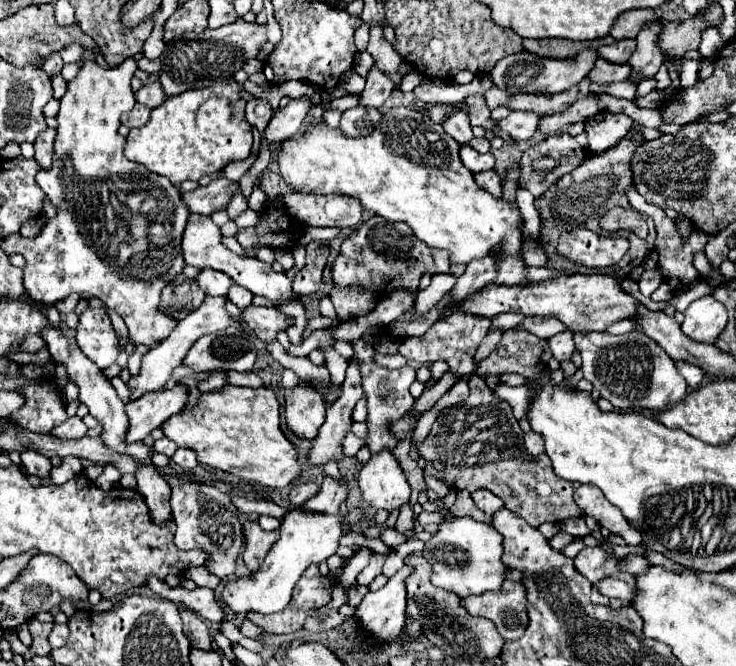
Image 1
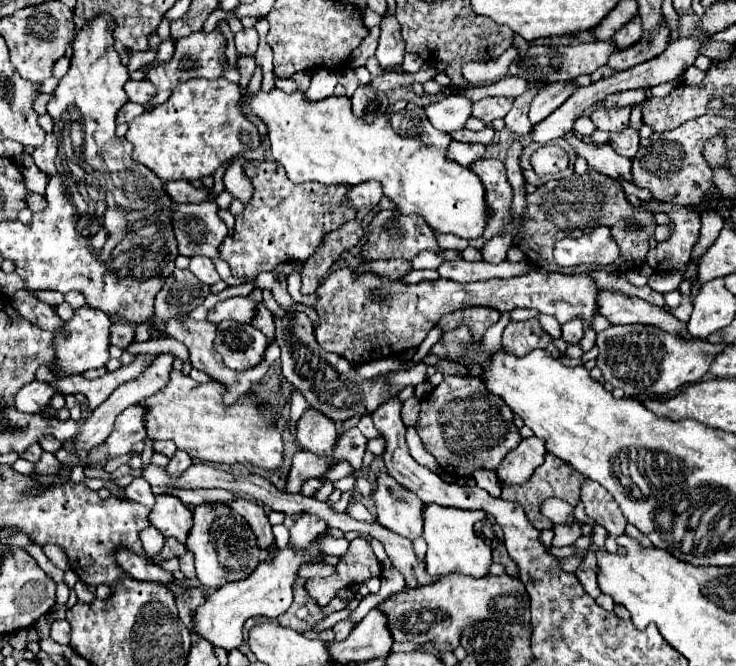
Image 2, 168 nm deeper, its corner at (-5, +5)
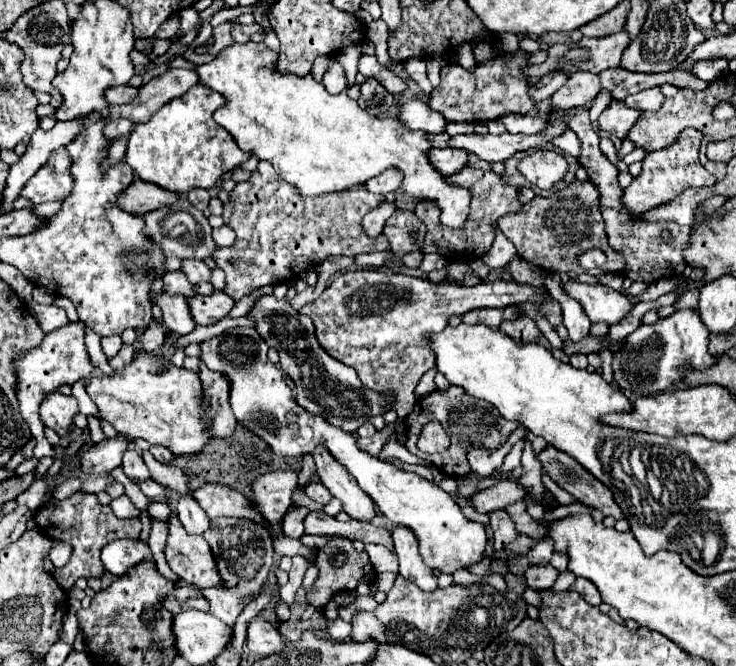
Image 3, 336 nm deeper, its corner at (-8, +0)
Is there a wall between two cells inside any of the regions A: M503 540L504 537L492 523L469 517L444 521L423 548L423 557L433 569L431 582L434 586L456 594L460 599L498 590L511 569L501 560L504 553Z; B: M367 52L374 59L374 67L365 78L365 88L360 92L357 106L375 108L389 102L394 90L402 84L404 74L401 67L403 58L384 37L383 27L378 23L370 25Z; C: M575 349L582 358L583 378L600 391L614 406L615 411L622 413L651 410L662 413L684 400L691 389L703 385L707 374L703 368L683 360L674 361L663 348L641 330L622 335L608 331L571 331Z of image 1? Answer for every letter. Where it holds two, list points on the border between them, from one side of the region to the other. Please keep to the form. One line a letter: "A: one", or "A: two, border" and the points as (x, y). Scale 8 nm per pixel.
A: one
B: two, border (375, 64), (389, 77), (395, 89)
C: two, border (675, 361), (674, 365), (677, 371), (690, 389)

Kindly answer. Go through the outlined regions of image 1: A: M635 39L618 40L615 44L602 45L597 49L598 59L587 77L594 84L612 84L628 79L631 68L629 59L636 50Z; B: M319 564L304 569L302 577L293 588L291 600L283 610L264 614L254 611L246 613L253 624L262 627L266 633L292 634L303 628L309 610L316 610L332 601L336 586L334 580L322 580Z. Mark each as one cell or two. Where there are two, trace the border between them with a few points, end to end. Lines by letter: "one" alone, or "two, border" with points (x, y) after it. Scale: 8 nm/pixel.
A: two, border (598, 57), (602, 57), (612, 63), (627, 63)
B: one

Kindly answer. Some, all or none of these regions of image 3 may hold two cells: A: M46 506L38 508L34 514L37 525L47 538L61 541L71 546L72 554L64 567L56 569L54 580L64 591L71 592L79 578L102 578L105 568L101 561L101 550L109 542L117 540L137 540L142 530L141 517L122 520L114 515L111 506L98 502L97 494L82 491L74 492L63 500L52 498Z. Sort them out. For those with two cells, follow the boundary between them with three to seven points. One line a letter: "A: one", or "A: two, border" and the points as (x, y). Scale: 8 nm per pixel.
A: one

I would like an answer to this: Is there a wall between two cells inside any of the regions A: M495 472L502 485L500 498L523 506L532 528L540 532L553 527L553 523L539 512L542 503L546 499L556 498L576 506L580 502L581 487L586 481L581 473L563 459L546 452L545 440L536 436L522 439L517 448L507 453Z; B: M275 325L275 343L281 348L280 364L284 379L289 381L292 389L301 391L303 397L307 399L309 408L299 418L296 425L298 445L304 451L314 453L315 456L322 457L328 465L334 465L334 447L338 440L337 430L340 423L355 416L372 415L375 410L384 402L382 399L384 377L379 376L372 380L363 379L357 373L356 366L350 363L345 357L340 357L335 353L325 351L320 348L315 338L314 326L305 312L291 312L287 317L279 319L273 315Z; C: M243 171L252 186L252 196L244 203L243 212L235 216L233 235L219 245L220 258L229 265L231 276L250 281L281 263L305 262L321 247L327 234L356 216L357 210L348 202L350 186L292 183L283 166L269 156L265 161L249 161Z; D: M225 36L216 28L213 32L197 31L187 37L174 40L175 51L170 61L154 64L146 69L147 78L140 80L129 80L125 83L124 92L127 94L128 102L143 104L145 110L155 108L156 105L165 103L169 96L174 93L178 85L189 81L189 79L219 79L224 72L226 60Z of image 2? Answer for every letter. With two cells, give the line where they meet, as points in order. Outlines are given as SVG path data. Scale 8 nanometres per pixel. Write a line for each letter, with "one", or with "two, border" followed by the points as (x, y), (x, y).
A: two, border (546, 452), (542, 462), (529, 478), (522, 483), (504, 484), (502, 486)
B: two, border (309, 408), (320, 412), (338, 425)
C: one
D: two, border (146, 79), (154, 87), (155, 91), (154, 95), (143, 104)

